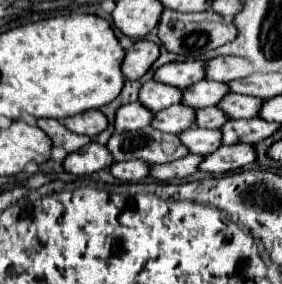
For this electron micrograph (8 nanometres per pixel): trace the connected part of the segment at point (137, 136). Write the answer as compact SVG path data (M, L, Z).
M151 126L137 132L113 134L107 148L117 162L141 158L151 164L167 164L189 154L177 134L165 134Z

